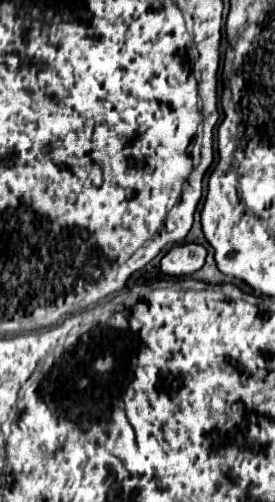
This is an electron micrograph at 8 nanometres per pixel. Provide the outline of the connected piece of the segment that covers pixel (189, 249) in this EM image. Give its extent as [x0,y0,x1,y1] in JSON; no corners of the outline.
[161,244,207,276]

